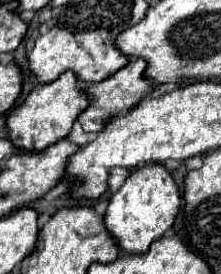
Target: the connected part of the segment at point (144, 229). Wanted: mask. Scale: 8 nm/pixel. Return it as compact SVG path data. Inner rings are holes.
M149 164L131 172L125 184L111 194L109 206L103 214L103 224L123 252L141 254L147 252L151 242L161 238L173 226L179 206L181 196L171 174L161 164Z

